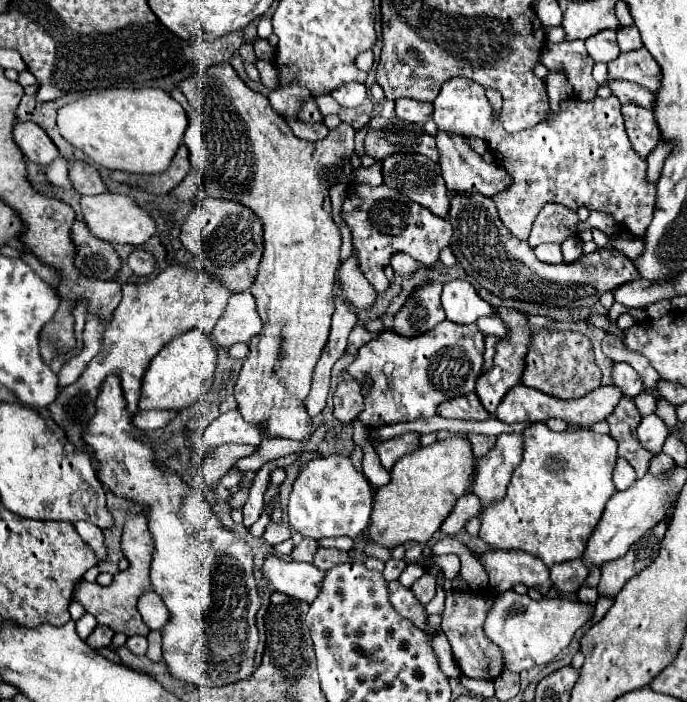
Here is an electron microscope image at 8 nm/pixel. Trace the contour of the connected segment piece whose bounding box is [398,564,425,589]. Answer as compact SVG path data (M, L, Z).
M409 564L402 572L398 580L404 587L410 589L411 586L415 583L415 581L424 574L424 572L425 570L423 567L416 564Z

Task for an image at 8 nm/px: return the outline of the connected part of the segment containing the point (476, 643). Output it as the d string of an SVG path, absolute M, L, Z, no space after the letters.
M449 590L445 598L445 612L443 612L443 622L441 628L445 630L449 644L453 648L453 658L459 666L459 670L469 676L469 678L497 678L501 674L501 652L493 642L483 632L483 622L485 614L491 606L491 594L483 592L481 598L477 598L473 592L457 592Z

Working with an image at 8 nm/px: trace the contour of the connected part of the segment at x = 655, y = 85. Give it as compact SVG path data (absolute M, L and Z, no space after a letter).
M645 46L619 54L613 62L609 62L607 78L635 82L651 92L659 92L661 88L661 68L653 60L653 56L649 56L649 50Z

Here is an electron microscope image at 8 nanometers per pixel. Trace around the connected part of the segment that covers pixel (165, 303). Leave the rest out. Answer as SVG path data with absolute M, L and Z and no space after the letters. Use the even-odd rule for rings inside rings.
M169 266L157 278L147 280L143 284L125 284L123 298L113 312L113 324L105 334L103 350L97 358L89 362L89 366L75 384L59 390L57 400L49 406L53 422L65 430L69 442L75 444L75 450L89 452L89 446L83 442L83 428L89 424L89 418L95 416L95 400L101 392L101 384L105 382L105 378L109 374L119 376L127 408L131 414L137 414L143 376L155 354L175 336L191 328L199 328L209 334L225 312L229 296L231 292L207 272L187 270L181 266Z

